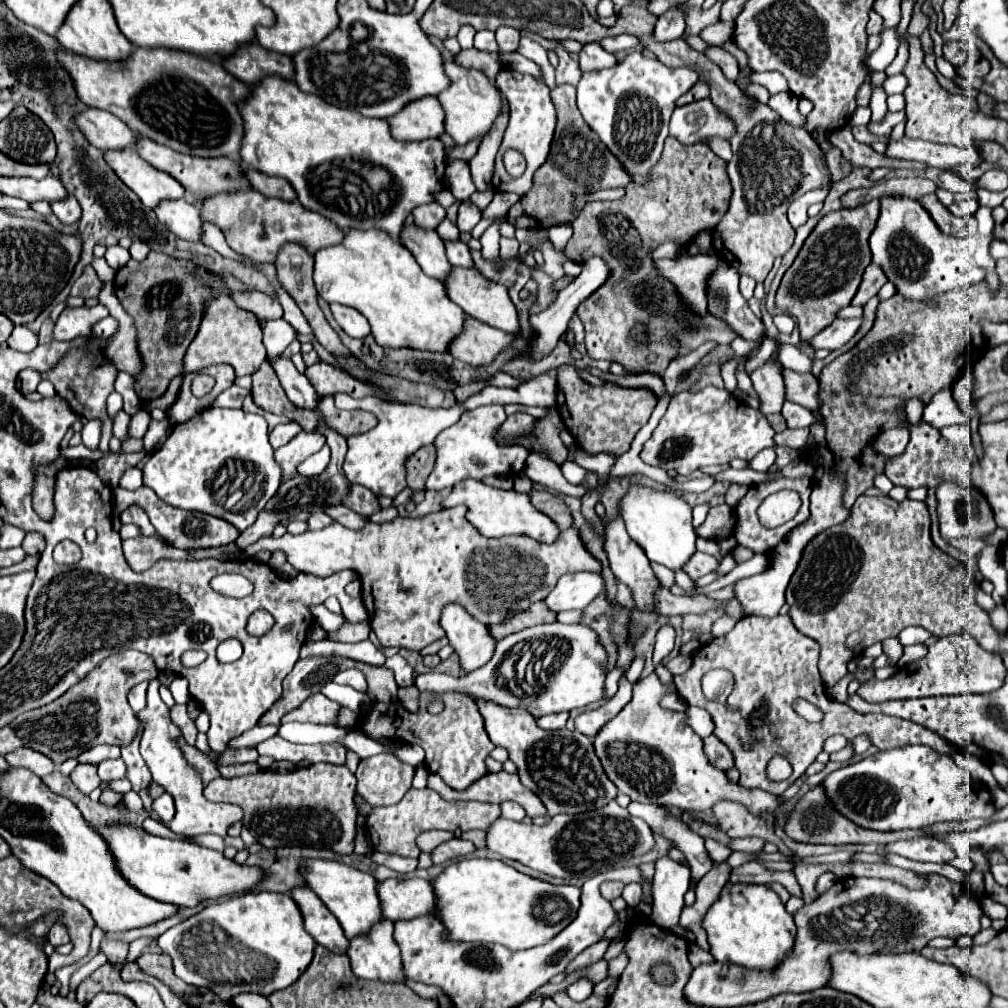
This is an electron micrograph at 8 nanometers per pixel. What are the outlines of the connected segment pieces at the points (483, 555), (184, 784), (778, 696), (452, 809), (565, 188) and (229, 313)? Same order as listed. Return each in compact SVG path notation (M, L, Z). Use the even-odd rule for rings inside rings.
M464 507L440 509L422 517L398 517L390 523L366 523L364 529L352 531L342 527L340 523L332 523L320 531L306 531L302 535L282 535L282 537L266 537L260 539L244 553L254 557L260 551L276 551L282 549L288 557L288 563L310 575L328 577L342 569L352 569L358 573L362 583L362 599L370 615L370 627L376 633L382 647L404 647L410 651L422 651L426 645L445 637L440 625L440 613L444 605L456 601L456 605L464 605L472 617L486 625L502 623L506 617L522 613L534 601L542 601L556 587L556 581L564 573L576 571L600 571L602 563L584 547L578 529L570 527L560 533L558 541L552 545L532 541L530 537L500 537L490 539L480 535L476 527L464 517Z
M154 679L148 687L148 705L144 711L138 713L138 717L146 723L142 735L140 735L140 755L146 761L150 773L152 773L152 781L162 785L176 803L176 815L170 823L164 823L168 829L176 831L176 833L184 833L184 835L198 835L198 833L214 833L220 837L226 837L226 829L242 819L242 809L238 805L230 805L230 803L210 803L204 795L202 795L202 781L200 775L186 763L182 751L176 747L174 739L180 737L178 727L170 721L170 709L164 705L164 701L160 699L158 693L158 679Z
M776 615L770 619L744 617L738 621L738 627L734 631L724 637L716 637L710 645L704 645L694 655L694 665L690 671L674 677L678 693L686 699L688 705L702 707L712 715L716 723L714 735L736 755L736 767L740 771L740 783L744 787L760 787L770 793L784 793L822 751L824 739L836 733L844 735L846 739L854 739L856 735L866 733L878 749L928 745L940 755L952 755L956 751L952 745L948 745L948 741L942 741L938 733L932 733L912 721L878 713L856 713L848 705L834 701L826 693L826 685L822 683L818 673L818 651L820 647L814 639L808 639L794 629L790 615ZM710 669L728 669L734 675L734 689L728 703L740 707L738 717L728 713L722 703L704 697L700 681ZM800 697L822 709L822 721L810 723L792 709L792 703ZM748 739L762 739L762 743L752 751L744 751L742 743ZM774 755L784 755L792 765L792 775L780 783L770 781L766 775L766 767Z
M410 789L398 805L390 807L368 807L356 797L358 807L364 809L366 827L370 835L370 843L376 851L394 853L400 857L420 857L420 847L416 845L416 837L428 829L444 829L444 831L470 831L470 829L488 829L496 817L500 817L500 805L479 801L444 801L432 789Z
M558 85L552 91L552 101L558 113L558 125L548 161L536 171L532 191L518 199L506 215L506 221L516 229L536 229L572 223L576 219L574 201L580 195L592 193L594 189L626 187L632 181L630 175L622 169L620 161L600 143L596 133L582 119L576 107L576 87Z
M196 267L194 275L210 291L216 289L218 281L224 283L224 289L218 291L216 295L210 295L204 301L204 317L202 317L202 323L200 323L200 329L198 329L194 341L190 343L190 347L188 347L188 351L184 355L182 373L176 375L170 381L168 391L156 403L150 403L150 407L158 407L162 411L168 411L172 407L172 403L176 401L180 385L182 385L182 379L184 379L184 373L200 371L202 367L216 365L216 363L230 363L234 367L236 375L242 377L242 375L252 375L262 365L262 361L266 359L266 349L262 345L262 327L258 323L258 317L252 311L238 307L234 303L234 297L232 297L238 291L254 291L254 289L250 285L244 285L242 281L236 281L236 277L232 277L232 273L212 273L212 271L204 269L204 267Z

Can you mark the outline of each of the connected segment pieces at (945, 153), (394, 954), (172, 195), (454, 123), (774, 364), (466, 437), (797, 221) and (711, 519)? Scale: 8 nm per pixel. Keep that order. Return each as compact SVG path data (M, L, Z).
M908 137L888 143L886 155L896 159L924 161L930 167L938 167L938 169L956 169L962 163L972 163L972 165L984 163L980 147L976 145L960 149L956 145L942 145L942 143L922 141L922 139L908 139Z
M386 919L376 923L370 933L350 941L348 957L356 977L384 983L406 983L404 963L392 931L394 923Z
M136 149L104 151L104 159L148 209L156 209L160 201L174 201L186 195L176 179L148 165Z
M446 61L444 71L452 79L452 85L438 95L438 101L442 103L442 107L446 111L444 125L446 125L448 135L458 145L466 145L466 143L470 143L474 139L482 141L490 133L490 129L494 127L496 119L502 113L502 95L500 95L498 87L482 71L462 67L456 61Z
M768 359L762 367L750 373L756 393L760 395L760 411L764 415L780 413L784 403L784 381L782 365L776 359Z
M484 405L484 407L476 407L472 411L464 411L458 423L450 425L434 439L436 465L426 479L426 489L442 491L442 489L450 489L456 483L466 481L466 479L482 481L484 477L490 477L490 475L514 477L520 471L524 471L526 457L530 455L530 451L520 445L500 447L500 445L496 445L496 441L492 437L504 419L506 419L506 415L504 415L502 405Z
M818 189L818 191L810 191L810 193L802 195L800 199L792 201L790 207L788 207L788 221L790 221L790 225L796 229L802 223L806 223L806 219L808 219L808 207L812 203L824 201L826 195L828 195L828 189Z
M724 503L724 505L712 507L708 511L704 525L698 529L698 535L704 537L704 539L722 541L722 539L728 539L728 537L734 535L736 525L738 525L736 511Z

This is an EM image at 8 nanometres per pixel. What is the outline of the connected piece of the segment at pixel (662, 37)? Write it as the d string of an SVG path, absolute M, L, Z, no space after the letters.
M684 7L668 9L666 13L662 13L658 17L654 37L656 37L656 41L672 41L672 39L682 37L684 27L686 27L686 23L684 23Z

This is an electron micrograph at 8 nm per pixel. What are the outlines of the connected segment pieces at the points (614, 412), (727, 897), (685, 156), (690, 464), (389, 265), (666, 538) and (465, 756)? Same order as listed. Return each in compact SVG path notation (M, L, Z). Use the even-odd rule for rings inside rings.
M568 363L558 367L558 401L556 409L562 417L566 429L570 429L572 437L590 453L610 451L614 455L622 455L628 451L634 435L652 415L656 407L656 395L646 387L622 387L612 381L604 385L590 385L578 375L578 367Z
M726 883L718 901L710 905L704 917L710 953L718 963L734 963L748 971L772 971L792 951L796 943L796 925L786 913L780 897L764 885Z
M674 137L666 139L664 151L656 167L652 169L652 183L640 187L640 185L628 185L626 195L618 201L594 201L586 203L582 209L580 217L572 223L574 235L568 241L568 249L564 251L570 261L574 263L584 263L588 257L604 257L608 261L608 267L612 269L612 277L576 309L576 315L584 323L586 329L586 347L588 355L592 359L608 359L608 361L618 361L626 369L638 373L638 371L654 371L654 373L664 373L668 363L680 355L688 355L696 347L700 347L706 341L716 341L718 345L728 345L736 339L736 333L724 325L718 317L712 317L712 313L706 313L704 317L696 317L684 301L680 301L680 295L676 293L676 287L670 281L660 279L656 273L656 261L652 257L652 249L656 249L662 241L676 241L680 247L686 243L694 241L694 237L704 229L704 227L714 227L722 217L724 211L728 209L730 201L730 181L728 173L724 169L724 163L718 155L708 151L704 145L682 145ZM634 325L646 325L646 333L650 337L648 345L632 345L628 341L628 333L634 329ZM672 333L680 345L668 345L664 337Z
M708 385L696 393L682 391L672 395L668 411L660 419L652 437L644 443L640 459L648 465L674 469L678 475L688 477L706 465L726 465L732 459L750 461L766 447L774 447L778 451L778 465L786 465L796 457L792 449L776 445L774 429L760 411L748 407L746 403L742 407L732 393Z
M352 229L340 245L320 249L314 261L314 283L320 297L360 311L368 319L378 345L444 353L464 331L468 315L448 301L444 285L428 277L408 249L384 231Z
M632 485L628 495L620 503L620 511L626 521L628 535L644 549L648 561L678 571L692 559L692 553L696 551L696 535L692 529L692 507L688 507L680 497Z
M444 693L440 699L444 701L444 711L436 715L428 713L428 695L422 695L418 713L406 711L398 701L374 703L374 707L360 721L360 727L372 739L388 739L396 733L398 741L418 743L426 751L426 757L434 757L434 773L440 775L450 787L464 789L488 773L484 759L490 755L494 745L484 729L484 719L480 717L478 705L470 697L460 693Z

